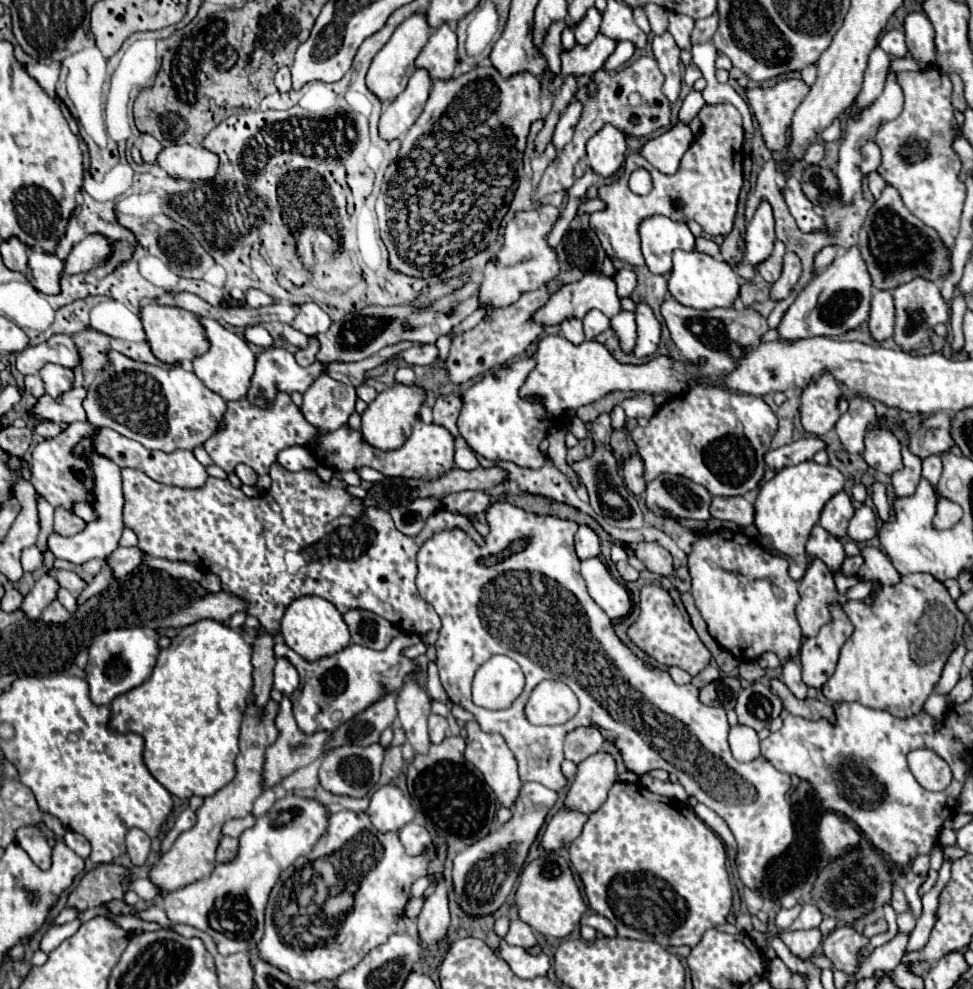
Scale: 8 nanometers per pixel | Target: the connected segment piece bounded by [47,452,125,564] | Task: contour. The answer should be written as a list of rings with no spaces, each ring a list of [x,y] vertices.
[[[95,452],[89,456],[89,466],[93,470],[93,480],[95,480],[93,510],[97,514],[97,520],[89,522],[87,528],[77,534],[77,538],[63,538],[57,532],[51,532],[47,538],[49,550],[55,550],[55,556],[67,558],[73,564],[85,564],[91,558],[107,558],[115,548],[119,548],[119,538],[125,528],[123,524],[123,502],[125,500],[123,500],[123,490],[121,490],[121,468],[113,460],[101,454],[95,454]]]

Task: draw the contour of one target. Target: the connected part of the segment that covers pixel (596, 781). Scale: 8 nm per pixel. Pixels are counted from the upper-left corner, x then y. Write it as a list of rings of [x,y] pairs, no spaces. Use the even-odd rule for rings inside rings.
[[[597,752],[577,766],[575,782],[565,798],[565,806],[579,812],[595,812],[617,782],[617,764],[609,752]]]

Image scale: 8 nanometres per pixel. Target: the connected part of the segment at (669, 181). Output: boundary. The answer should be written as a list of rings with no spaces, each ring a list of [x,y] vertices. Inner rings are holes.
[[[705,104],[699,112],[699,120],[701,120],[701,132],[691,142],[689,150],[681,160],[679,170],[673,176],[659,172],[639,154],[631,154],[625,158],[623,176],[611,184],[599,186],[597,196],[605,202],[605,210],[591,214],[591,226],[609,258],[641,266],[645,260],[641,254],[639,222],[655,214],[665,214],[671,220],[679,222],[695,220],[709,236],[727,236],[731,232],[739,190],[743,186],[741,114],[731,104],[715,104],[715,106]],[[635,168],[647,168],[653,176],[653,190],[647,196],[637,196],[627,186],[627,178]]]

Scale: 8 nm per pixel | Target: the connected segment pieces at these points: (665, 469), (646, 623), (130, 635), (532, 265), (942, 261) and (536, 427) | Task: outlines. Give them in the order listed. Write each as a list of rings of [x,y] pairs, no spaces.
[[[691,388],[687,394],[673,396],[669,402],[659,406],[645,428],[637,426],[633,430],[633,440],[637,444],[639,456],[645,464],[645,480],[651,482],[661,474],[677,474],[705,486],[711,496],[743,496],[757,488],[763,478],[765,464],[763,456],[769,450],[773,432],[777,430],[777,416],[771,408],[757,396],[731,394],[719,388]]]
[[[645,584],[641,588],[641,614],[637,622],[633,622],[627,628],[627,636],[633,640],[635,646],[639,646],[645,654],[655,658],[659,664],[677,666],[689,672],[691,676],[697,676],[711,662],[711,652],[699,640],[691,622],[681,616],[669,592],[655,584]]]
[[[115,628],[93,636],[89,646],[89,662],[85,668],[85,680],[91,688],[91,700],[95,704],[109,706],[115,696],[129,692],[149,678],[159,654],[159,632],[153,628]]]
[[[541,206],[539,210],[531,212],[519,212],[505,228],[503,246],[495,260],[491,260],[483,272],[483,284],[479,300],[481,304],[489,304],[489,310],[495,306],[507,306],[513,304],[523,292],[537,290],[545,286],[551,278],[557,276],[559,264],[555,250],[549,248],[545,236],[551,232],[555,220],[559,216],[559,210],[553,206]]]
[[[889,184],[875,200],[873,208],[869,210],[861,226],[859,246],[869,266],[869,274],[873,278],[875,288],[897,288],[901,282],[909,282],[915,276],[939,282],[941,276],[949,272],[949,252],[941,246],[937,232],[933,232],[917,216],[913,216],[905,208],[897,188]]]
[[[521,358],[517,362],[505,364],[495,372],[485,374],[477,384],[463,392],[463,408],[459,416],[459,434],[465,438],[473,452],[495,462],[513,462],[521,468],[541,468],[547,458],[539,450],[541,440],[547,436],[549,426],[557,422],[541,404],[541,396],[533,400],[521,398],[519,388],[525,384],[529,372],[535,368],[535,358]]]

